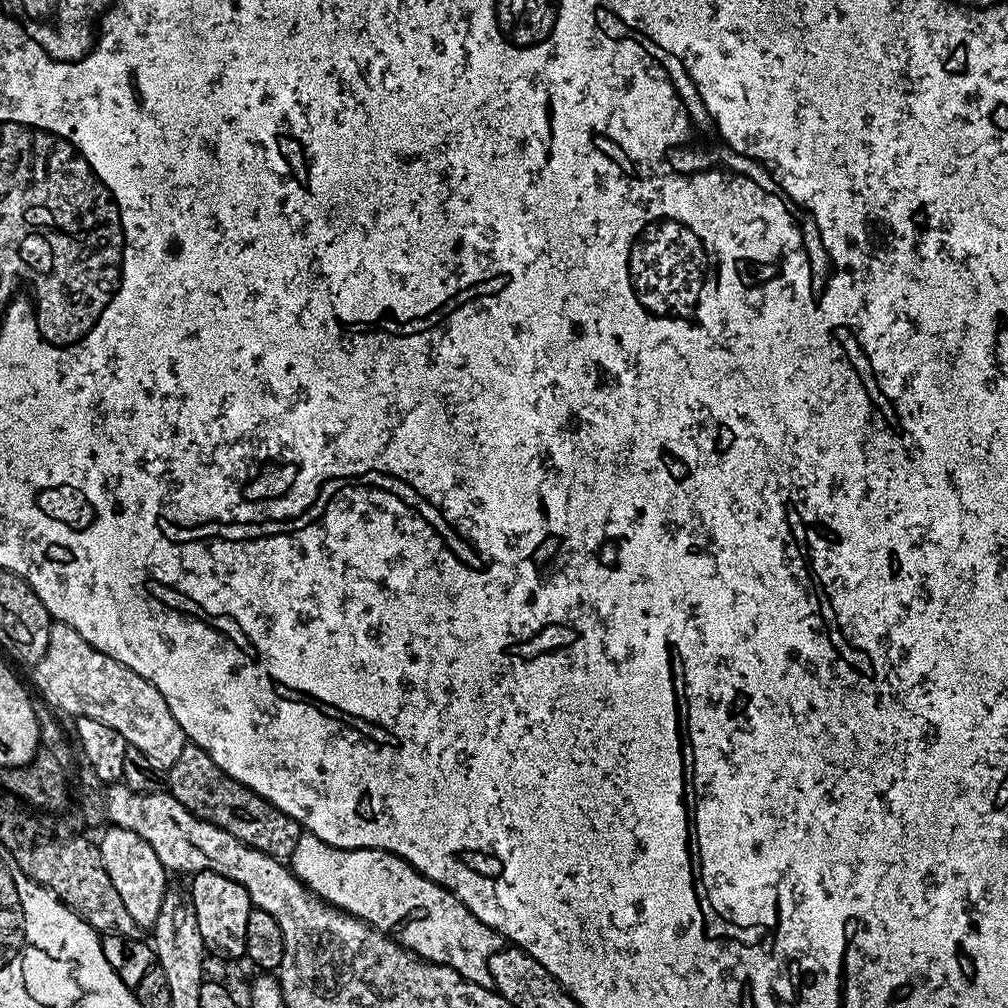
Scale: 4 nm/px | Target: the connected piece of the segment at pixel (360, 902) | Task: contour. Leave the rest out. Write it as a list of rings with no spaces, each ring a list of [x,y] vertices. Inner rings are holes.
[[[301,834],[298,846],[294,846],[290,867],[309,892],[328,901],[340,911],[365,920],[379,932],[391,936],[397,944],[404,945],[419,959],[450,966],[463,980],[469,980],[472,984],[480,984],[484,988],[493,987],[488,963],[502,947],[502,937],[490,926],[478,922],[478,918],[474,918],[474,914],[464,908],[455,892],[449,892],[441,884],[435,884],[433,880],[414,870],[402,857],[377,848],[335,848],[322,842],[317,836]]]

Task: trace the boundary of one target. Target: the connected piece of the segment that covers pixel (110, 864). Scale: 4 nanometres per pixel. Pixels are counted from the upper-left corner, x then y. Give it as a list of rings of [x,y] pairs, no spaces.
[[[111,825],[105,830],[107,831],[102,838],[99,837],[98,843],[110,882],[113,883],[114,890],[121,895],[130,918],[138,923],[142,930],[150,930],[157,921],[162,898],[168,889],[168,882],[166,882],[168,871],[162,866],[162,862],[158,860],[150,844],[138,837],[134,831],[116,825]]]

